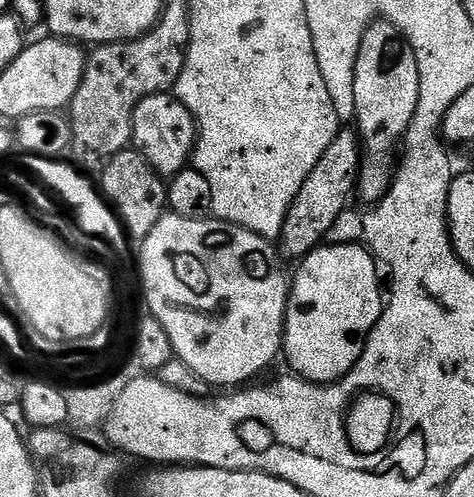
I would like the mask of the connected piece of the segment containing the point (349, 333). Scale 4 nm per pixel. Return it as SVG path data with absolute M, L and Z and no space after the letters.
M332 243L322 244L320 247L313 247L308 250L309 254L305 257L305 262L302 263L301 266L297 269L297 274L294 272L291 277L291 284L289 286L289 302L287 303L287 311L285 312L285 339L283 342L283 357L286 357L289 360L289 365L294 374L296 376L301 377L304 381L315 381L318 383L328 383L330 381L337 381L340 377L345 377L349 372L353 370L355 367L355 363L361 356L363 355L363 351L365 350L365 341L369 338L369 332L373 330L373 328L379 323L379 319L381 318L381 312L385 310L385 302L386 298L383 296L383 289L381 293L381 281L377 278L377 268L379 268L378 262L375 260L372 253L369 252L368 249L364 247L358 247L356 244L350 243L348 245L335 245Z

